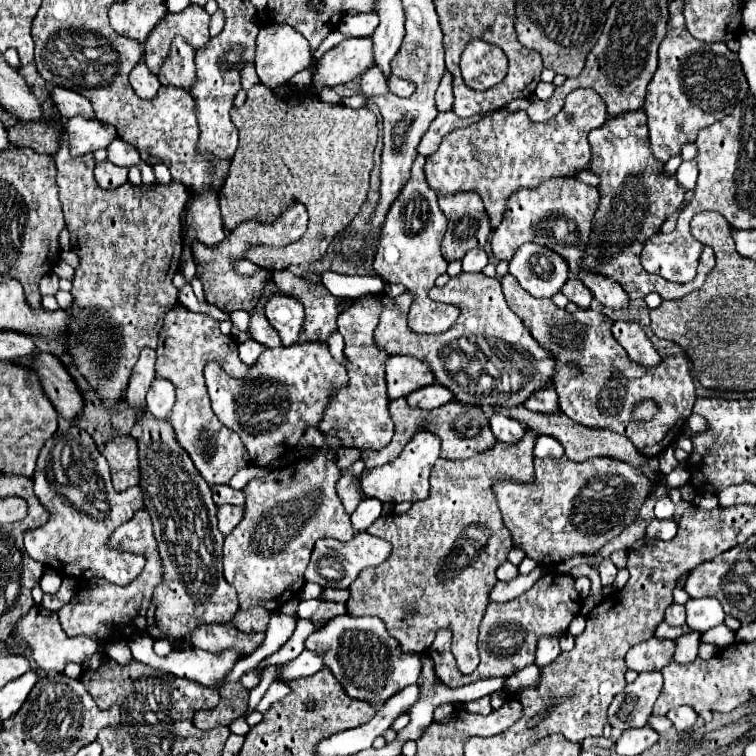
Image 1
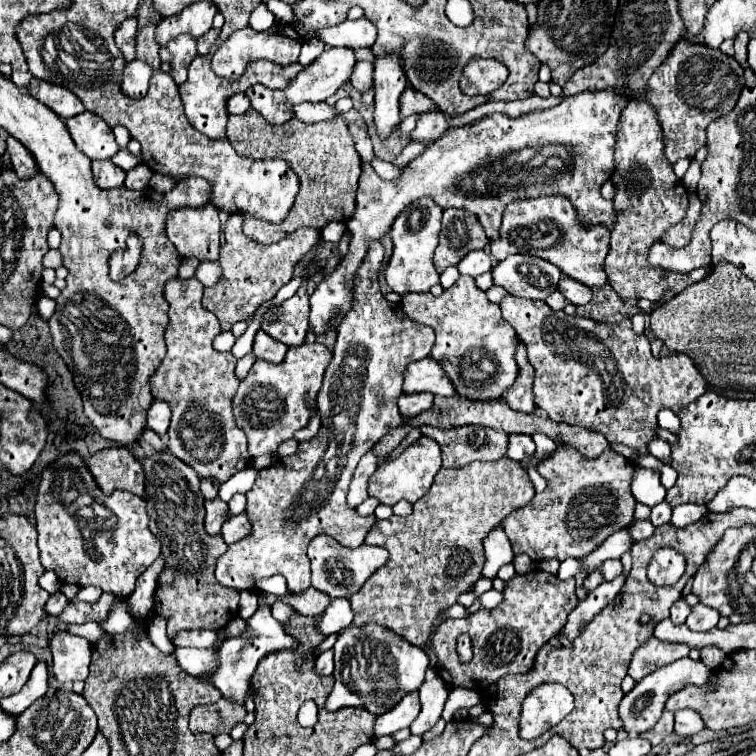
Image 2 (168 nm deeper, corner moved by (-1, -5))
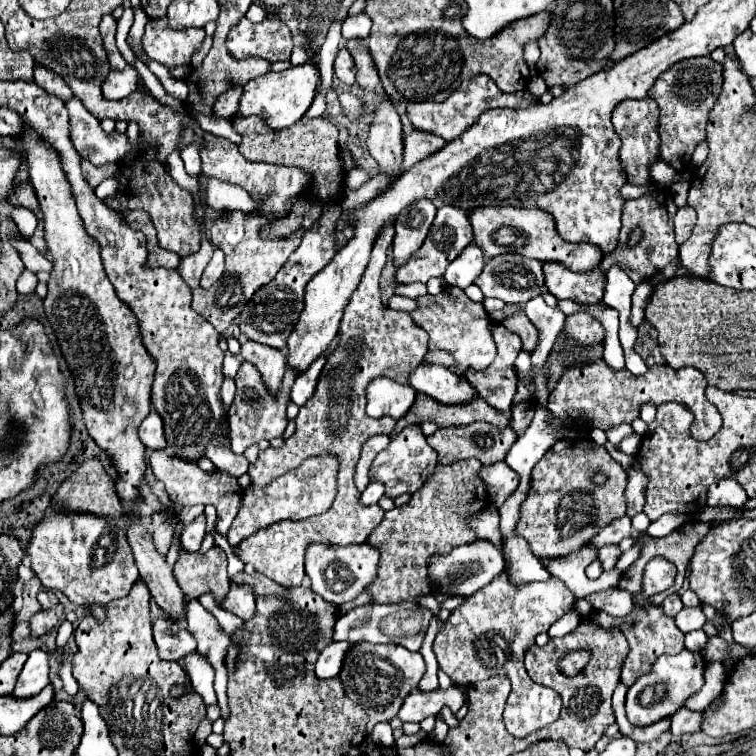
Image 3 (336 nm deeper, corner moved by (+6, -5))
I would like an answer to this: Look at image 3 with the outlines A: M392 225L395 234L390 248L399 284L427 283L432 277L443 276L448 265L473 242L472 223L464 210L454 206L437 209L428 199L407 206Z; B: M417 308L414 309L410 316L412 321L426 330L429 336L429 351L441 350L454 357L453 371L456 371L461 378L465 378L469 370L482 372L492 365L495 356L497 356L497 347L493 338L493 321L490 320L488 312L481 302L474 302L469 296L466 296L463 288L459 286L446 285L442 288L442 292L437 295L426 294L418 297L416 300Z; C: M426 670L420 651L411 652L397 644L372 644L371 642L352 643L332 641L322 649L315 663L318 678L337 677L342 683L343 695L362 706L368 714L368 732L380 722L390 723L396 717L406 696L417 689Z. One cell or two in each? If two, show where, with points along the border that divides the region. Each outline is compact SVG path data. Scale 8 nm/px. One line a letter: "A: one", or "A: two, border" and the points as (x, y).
A: two, border (437, 209), (421, 246), (397, 269)
B: one
C: two, border (353, 645), (343, 655), (337, 676)

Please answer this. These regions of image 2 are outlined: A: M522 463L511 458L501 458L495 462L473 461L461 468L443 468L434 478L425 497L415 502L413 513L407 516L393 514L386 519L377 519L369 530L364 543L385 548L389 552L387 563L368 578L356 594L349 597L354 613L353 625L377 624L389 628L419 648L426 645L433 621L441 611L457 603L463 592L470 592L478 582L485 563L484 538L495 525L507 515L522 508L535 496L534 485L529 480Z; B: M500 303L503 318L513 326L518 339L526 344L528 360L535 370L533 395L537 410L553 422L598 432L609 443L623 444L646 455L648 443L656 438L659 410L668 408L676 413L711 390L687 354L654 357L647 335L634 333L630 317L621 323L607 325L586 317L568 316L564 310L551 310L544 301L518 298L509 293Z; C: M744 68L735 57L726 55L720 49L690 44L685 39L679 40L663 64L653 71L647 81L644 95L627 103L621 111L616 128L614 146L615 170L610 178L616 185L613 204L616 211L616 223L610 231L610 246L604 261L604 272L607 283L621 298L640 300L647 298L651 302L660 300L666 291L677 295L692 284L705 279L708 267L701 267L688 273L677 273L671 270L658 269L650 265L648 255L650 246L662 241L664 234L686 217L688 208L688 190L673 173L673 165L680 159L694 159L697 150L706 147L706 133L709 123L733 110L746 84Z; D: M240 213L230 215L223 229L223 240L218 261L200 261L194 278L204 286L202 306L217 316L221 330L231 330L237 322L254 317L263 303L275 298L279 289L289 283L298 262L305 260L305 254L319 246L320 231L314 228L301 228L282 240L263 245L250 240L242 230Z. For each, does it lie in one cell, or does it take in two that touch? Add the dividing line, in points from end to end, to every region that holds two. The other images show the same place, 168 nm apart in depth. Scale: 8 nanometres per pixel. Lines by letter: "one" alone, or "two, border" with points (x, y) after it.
A: one
B: one
C: two, border (643, 96), (656, 112), (663, 134), (663, 153), (671, 164)
D: two, border (219, 261), (221, 277), (216, 283), (204, 287)

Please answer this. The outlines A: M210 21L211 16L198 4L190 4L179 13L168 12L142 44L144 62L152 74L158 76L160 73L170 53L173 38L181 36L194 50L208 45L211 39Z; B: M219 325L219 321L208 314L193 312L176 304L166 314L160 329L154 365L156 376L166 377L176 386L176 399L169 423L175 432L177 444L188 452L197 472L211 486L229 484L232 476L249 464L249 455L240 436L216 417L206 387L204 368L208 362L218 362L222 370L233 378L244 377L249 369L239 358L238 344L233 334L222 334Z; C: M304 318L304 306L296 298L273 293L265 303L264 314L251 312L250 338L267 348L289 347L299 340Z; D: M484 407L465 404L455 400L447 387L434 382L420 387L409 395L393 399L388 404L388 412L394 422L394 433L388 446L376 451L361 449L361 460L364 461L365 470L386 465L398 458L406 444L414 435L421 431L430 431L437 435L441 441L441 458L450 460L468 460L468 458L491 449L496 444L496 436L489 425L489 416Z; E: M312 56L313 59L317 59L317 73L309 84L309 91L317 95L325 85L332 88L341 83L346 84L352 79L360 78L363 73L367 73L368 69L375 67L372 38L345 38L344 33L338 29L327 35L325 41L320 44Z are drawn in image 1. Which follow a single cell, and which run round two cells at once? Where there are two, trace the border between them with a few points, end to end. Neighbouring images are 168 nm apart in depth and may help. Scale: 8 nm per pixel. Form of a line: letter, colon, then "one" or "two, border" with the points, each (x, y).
A: one
B: one
C: two, border (264, 313), (267, 321), (277, 333), (281, 345)
D: two, border (406, 398), (411, 406), (426, 409), (454, 400)
E: two, border (345, 38), (327, 50), (317, 60)

